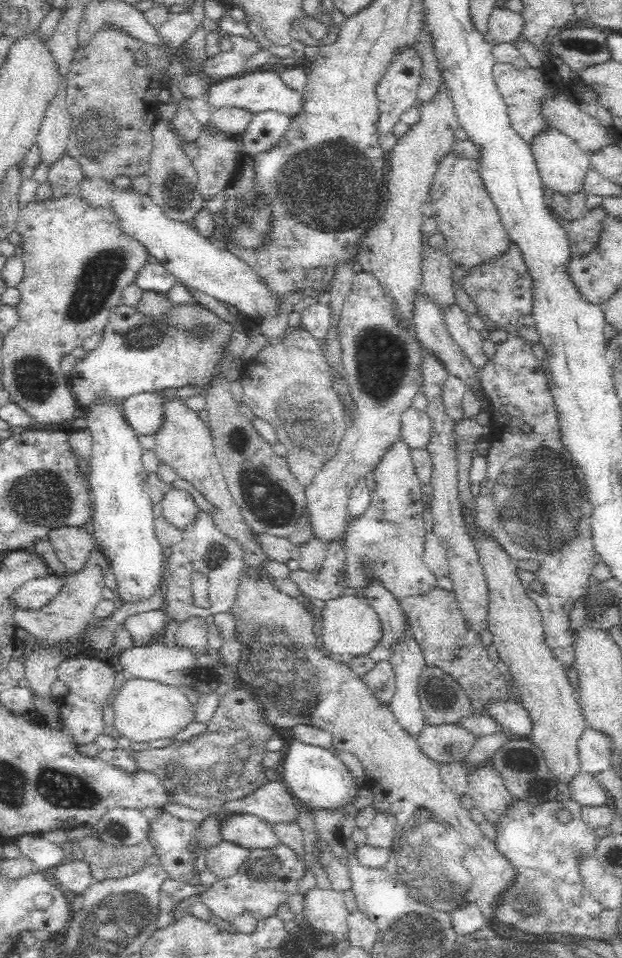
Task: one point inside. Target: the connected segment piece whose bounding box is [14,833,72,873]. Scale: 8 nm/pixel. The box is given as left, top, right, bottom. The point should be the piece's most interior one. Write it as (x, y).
(46, 855)

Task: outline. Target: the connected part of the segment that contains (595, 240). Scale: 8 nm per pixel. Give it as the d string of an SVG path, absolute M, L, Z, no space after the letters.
M599 205L586 212L585 216L579 220L570 223L560 220L561 226L567 232L568 239L570 239L573 258L582 258L598 246L606 214L606 210L602 205Z

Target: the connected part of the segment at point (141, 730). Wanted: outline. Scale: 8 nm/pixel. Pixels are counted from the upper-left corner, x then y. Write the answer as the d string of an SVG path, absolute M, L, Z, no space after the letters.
M129 677L118 692L113 701L113 726L121 736L129 738L132 742L172 738L188 724L196 721L196 706L187 698L185 689L178 685Z

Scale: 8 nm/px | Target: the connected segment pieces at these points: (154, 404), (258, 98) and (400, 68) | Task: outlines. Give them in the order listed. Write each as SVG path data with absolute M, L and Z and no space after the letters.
M180 388L170 392L141 392L122 400L126 420L134 429L136 436L154 435L162 428L166 418L166 400L185 399L187 396L199 394L195 388Z
M253 71L241 77L233 77L220 82L213 82L208 87L208 103L214 108L236 107L260 113L273 111L288 117L299 116L304 109L305 99L302 91L289 88L276 72Z
M415 42L411 45L404 45L397 48L393 57L384 69L384 74L380 76L376 84L376 95L380 106L379 134L386 136L392 132L395 124L400 122L400 116L410 108L416 106L418 102L418 90L422 81L424 61L419 49L415 47Z

